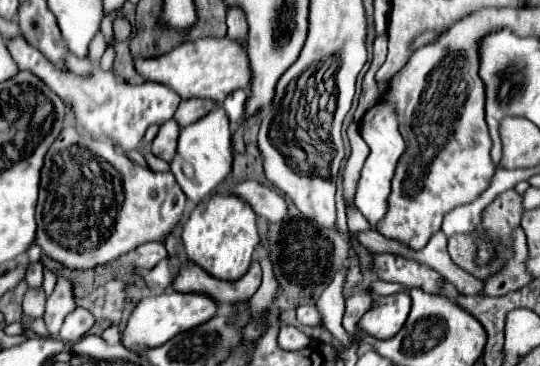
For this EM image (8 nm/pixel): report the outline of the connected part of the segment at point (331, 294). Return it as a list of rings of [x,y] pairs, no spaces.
[[[341,269],[333,283],[327,287],[319,299],[316,307],[320,313],[325,327],[332,335],[343,343],[343,347],[351,345],[355,339],[342,327],[342,317],[345,309],[345,297],[343,297],[343,281],[345,281],[345,269]]]

